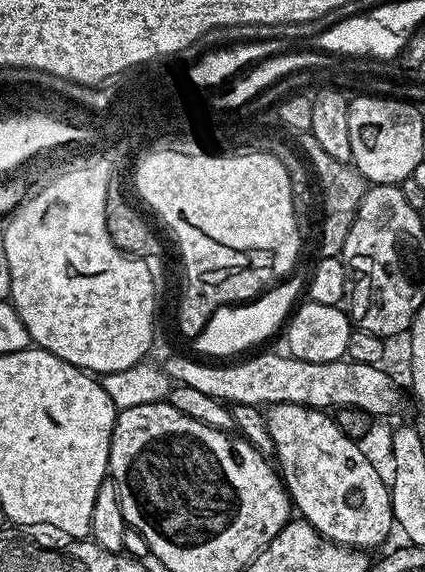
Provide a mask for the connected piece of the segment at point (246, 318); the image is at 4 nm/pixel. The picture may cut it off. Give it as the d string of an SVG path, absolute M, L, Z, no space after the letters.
M290 280L280 281L272 285L266 292L259 294L254 300L246 304L232 304L220 307L204 326L204 330L193 339L193 346L200 350L200 355L216 354L216 359L223 360L226 354L239 356L242 350L263 342L275 329L282 327L288 321L293 307L296 305L295 297L301 294L301 286Z

